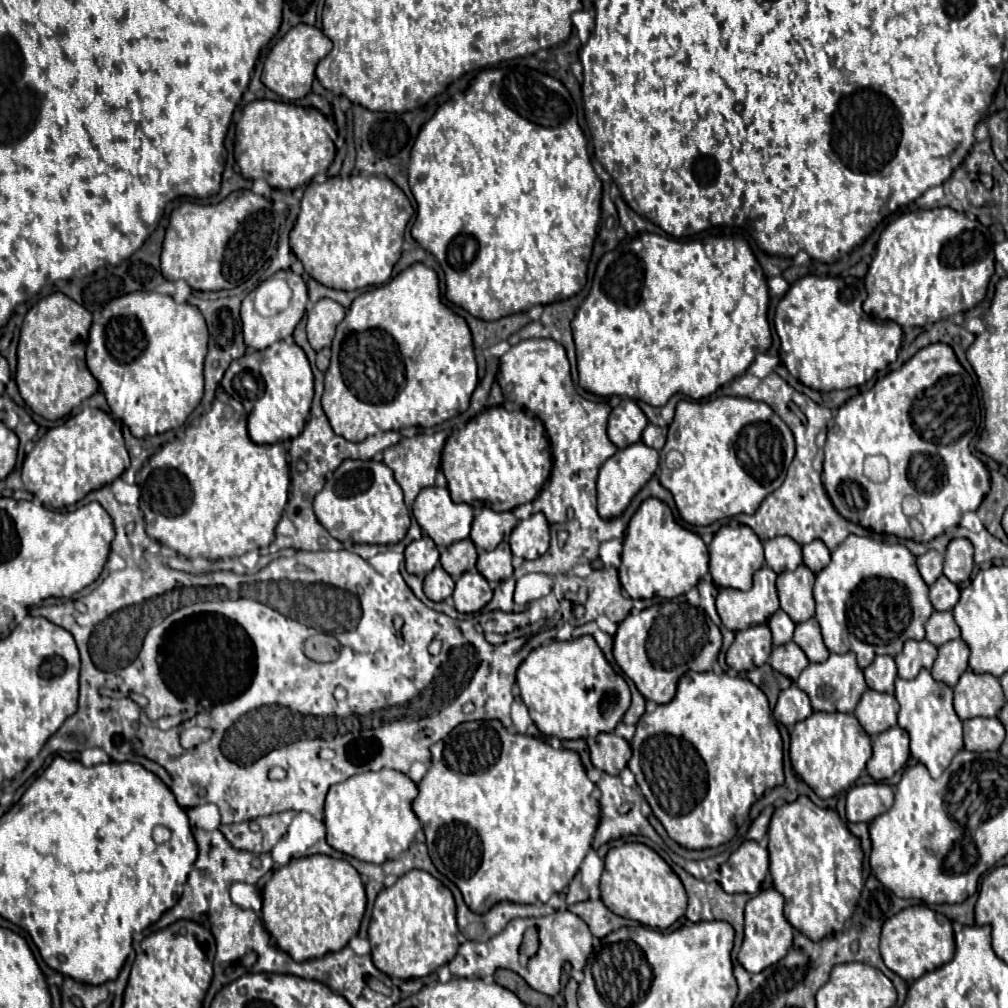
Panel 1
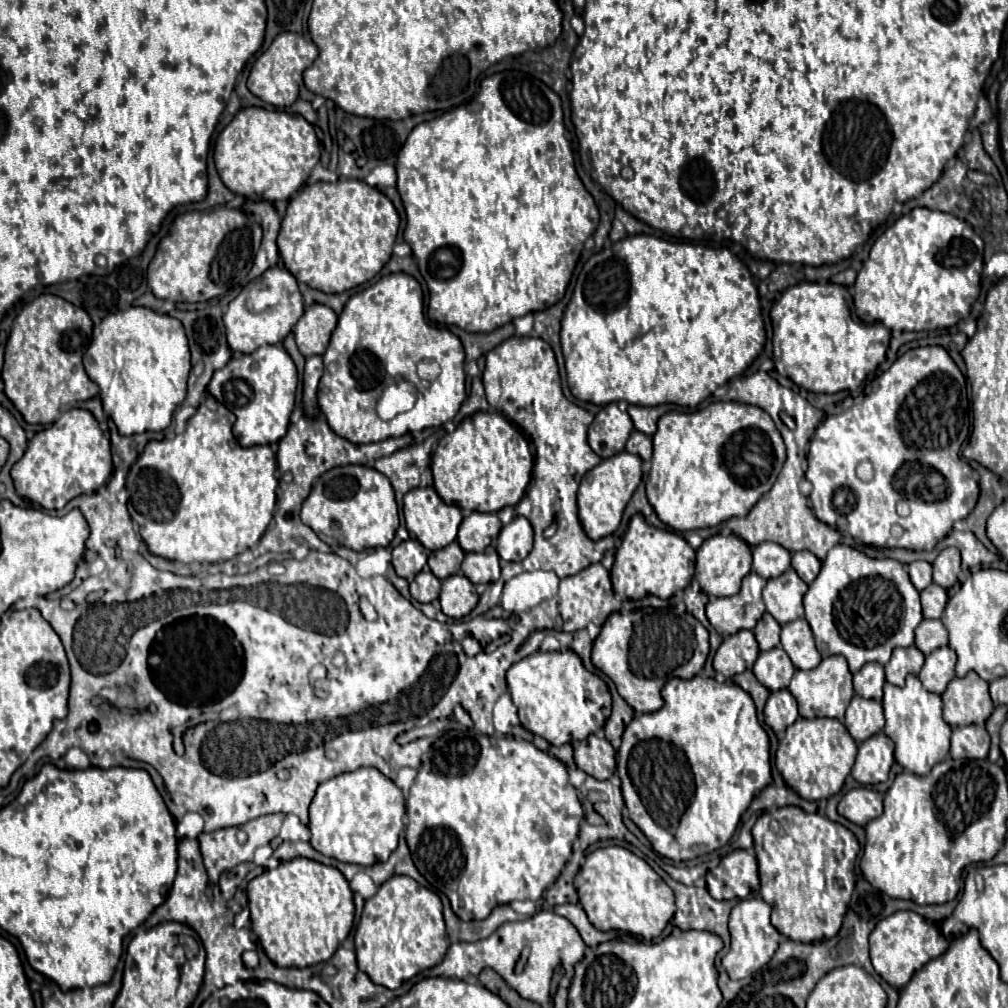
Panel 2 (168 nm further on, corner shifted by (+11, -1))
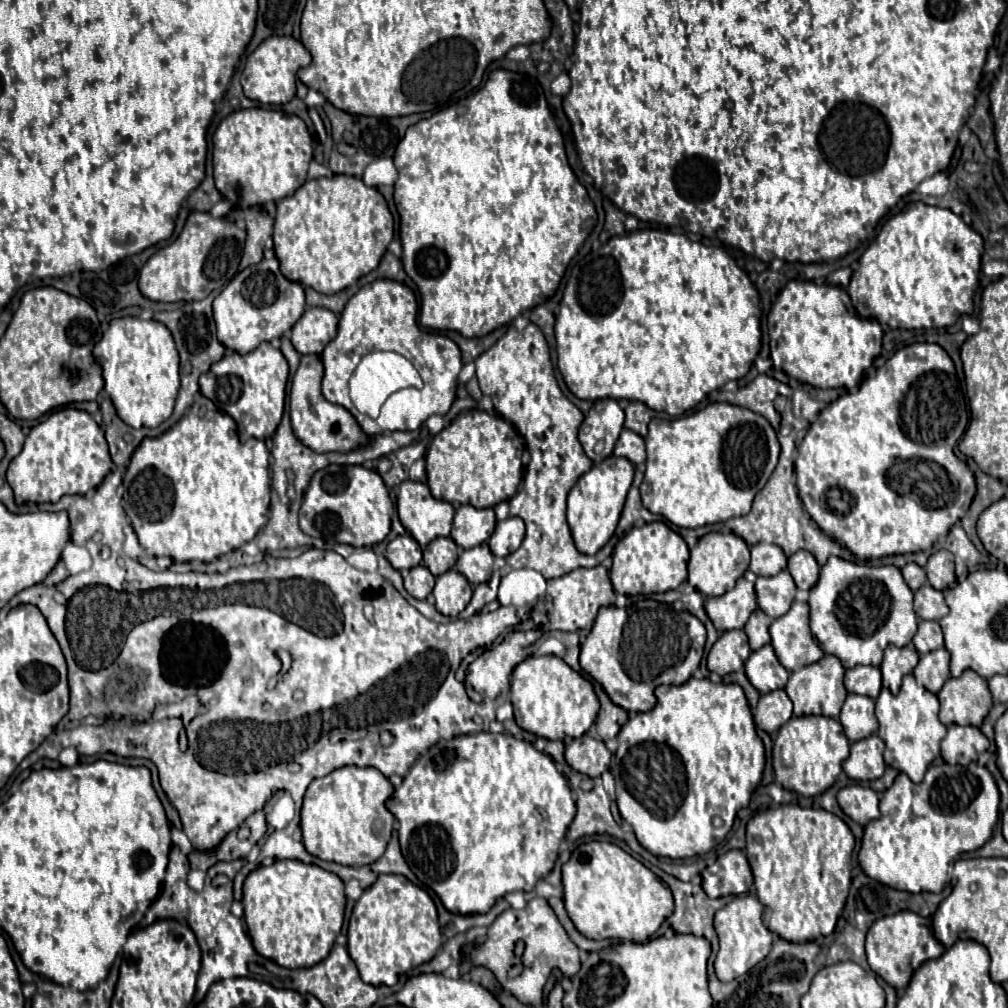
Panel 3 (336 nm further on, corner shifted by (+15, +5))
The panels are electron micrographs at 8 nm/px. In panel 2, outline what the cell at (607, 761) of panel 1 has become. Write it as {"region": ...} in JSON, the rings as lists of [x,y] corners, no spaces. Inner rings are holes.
{"region":[[[591,734],[575,746],[575,764],[597,780],[607,780],[615,772],[615,748],[607,738]]]}

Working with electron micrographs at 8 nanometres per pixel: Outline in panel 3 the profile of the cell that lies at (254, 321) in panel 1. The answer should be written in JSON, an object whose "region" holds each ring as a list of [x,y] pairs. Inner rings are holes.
{"region":[[[267,252],[259,264],[241,270],[227,288],[213,300],[213,318],[217,326],[217,338],[225,348],[239,354],[251,352],[261,342],[281,338],[305,312],[305,292],[297,282],[287,280],[279,272],[275,254]]]}

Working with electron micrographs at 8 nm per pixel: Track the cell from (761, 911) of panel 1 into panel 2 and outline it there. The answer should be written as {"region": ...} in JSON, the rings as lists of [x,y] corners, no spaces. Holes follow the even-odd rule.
{"region":[[[757,896],[739,900],[739,902],[733,906],[731,918],[729,918],[731,950],[723,956],[723,968],[727,970],[729,978],[733,978],[733,980],[747,978],[749,974],[757,972],[761,966],[765,966],[765,964],[773,958],[781,934],[779,934],[777,928],[771,924],[769,914],[771,914],[771,906],[769,906],[763,898],[757,898]]]}

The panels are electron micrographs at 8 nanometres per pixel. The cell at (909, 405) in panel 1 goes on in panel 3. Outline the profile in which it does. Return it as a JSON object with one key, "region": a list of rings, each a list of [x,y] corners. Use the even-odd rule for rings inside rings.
{"region":[[[911,344],[905,346],[901,350],[897,350],[887,362],[885,366],[881,366],[877,370],[875,376],[865,378],[859,385],[857,392],[839,396],[835,402],[831,402],[821,414],[819,418],[809,426],[803,442],[797,448],[797,458],[795,458],[795,476],[797,476],[797,488],[799,488],[799,498],[803,502],[803,508],[807,510],[807,514],[819,524],[819,528],[831,536],[835,542],[843,544],[847,550],[851,550],[859,560],[873,560],[873,558],[883,558],[883,556],[895,556],[895,554],[913,554],[919,550],[931,550],[933,544],[939,540],[939,536],[947,536],[949,528],[965,516],[965,512],[971,506],[971,500],[975,496],[975,476],[973,472],[967,468],[967,464],[963,460],[959,460],[953,452],[957,440],[963,436],[965,428],[967,428],[967,406],[965,406],[965,398],[963,392],[959,388],[957,382],[957,372],[955,372],[955,364],[949,358],[949,354],[939,346],[939,344]],[[913,488],[921,488],[925,492],[927,502],[921,502],[915,494]]]}

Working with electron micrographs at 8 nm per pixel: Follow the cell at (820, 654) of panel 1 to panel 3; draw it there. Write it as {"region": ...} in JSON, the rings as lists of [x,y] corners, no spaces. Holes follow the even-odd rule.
{"region":[[[793,602],[789,612],[775,618],[769,626],[771,644],[787,672],[815,664],[823,658],[823,650],[809,632],[809,604]]]}

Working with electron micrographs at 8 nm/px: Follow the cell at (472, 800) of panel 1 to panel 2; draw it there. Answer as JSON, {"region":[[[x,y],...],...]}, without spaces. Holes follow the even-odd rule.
{"region":[[[447,730],[441,738],[435,740],[435,744],[431,746],[431,750],[427,754],[423,754],[421,760],[421,770],[417,772],[417,778],[409,790],[407,796],[407,844],[413,856],[413,862],[417,866],[417,870],[425,876],[425,880],[439,892],[443,892],[449,902],[453,912],[461,918],[461,920],[483,920],[485,916],[489,916],[489,912],[499,906],[499,904],[509,904],[513,900],[539,900],[543,896],[543,892],[557,880],[557,876],[561,874],[563,866],[567,864],[571,850],[573,850],[573,842],[579,834],[579,824],[583,820],[583,806],[579,802],[577,790],[569,784],[569,774],[565,764],[547,754],[537,750],[531,742],[527,740],[515,740],[515,738],[493,738],[493,736],[481,736],[475,734],[471,730]]]}

